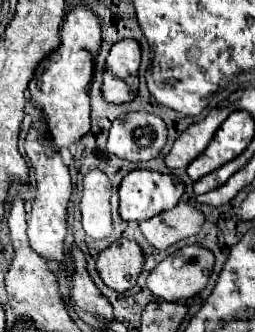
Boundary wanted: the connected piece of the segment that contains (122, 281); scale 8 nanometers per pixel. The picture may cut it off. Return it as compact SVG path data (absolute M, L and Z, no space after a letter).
M120 239L104 249L96 259L96 271L114 291L128 291L144 265L144 253L136 241Z

